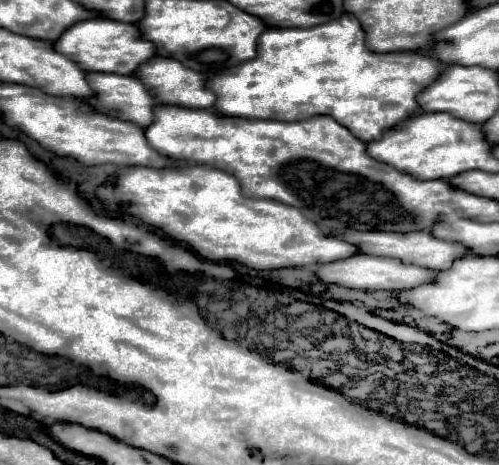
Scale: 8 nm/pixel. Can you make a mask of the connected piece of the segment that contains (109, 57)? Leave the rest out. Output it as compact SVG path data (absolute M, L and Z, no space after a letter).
M87 18L75 22L53 42L53 50L73 60L85 72L111 74L133 74L141 62L147 62L155 54L153 44L141 38L135 24L109 22L109 18Z

